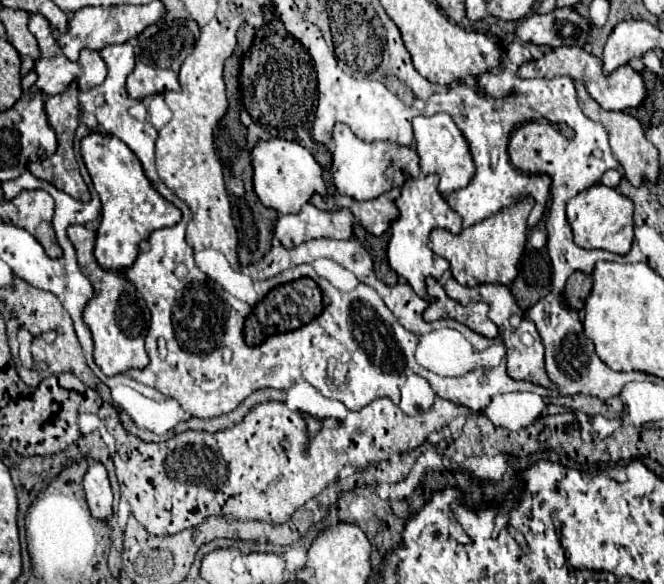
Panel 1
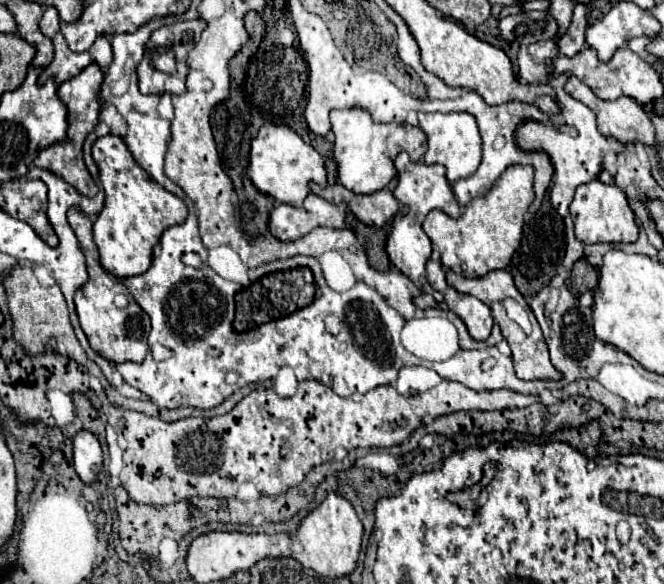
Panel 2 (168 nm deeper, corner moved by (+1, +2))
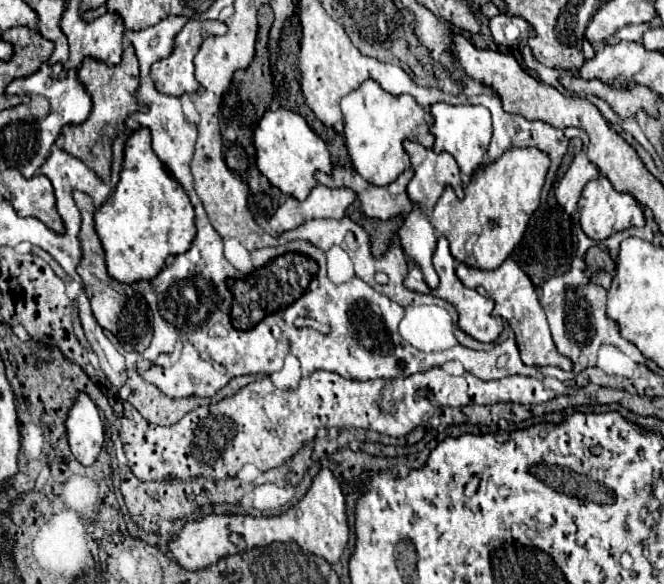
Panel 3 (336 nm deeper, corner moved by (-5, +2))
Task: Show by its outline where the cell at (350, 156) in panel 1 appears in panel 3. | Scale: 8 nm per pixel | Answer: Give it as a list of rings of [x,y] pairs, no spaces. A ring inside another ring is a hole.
[[[367,80],[341,100],[341,110],[345,118],[345,146],[353,168],[373,186],[387,186],[409,168],[411,162],[403,150],[405,140],[421,142],[425,148],[433,146],[435,138],[427,126],[427,112],[409,94],[393,96],[377,82]]]

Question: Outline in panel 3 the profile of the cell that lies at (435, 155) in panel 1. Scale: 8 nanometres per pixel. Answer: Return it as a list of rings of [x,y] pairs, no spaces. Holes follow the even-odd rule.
[[[445,102],[433,104],[431,106],[431,116],[433,116],[433,128],[431,134],[435,136],[435,146],[433,150],[439,152],[449,152],[463,174],[473,174],[483,162],[485,162],[485,152],[491,142],[491,114],[483,106],[449,106]]]

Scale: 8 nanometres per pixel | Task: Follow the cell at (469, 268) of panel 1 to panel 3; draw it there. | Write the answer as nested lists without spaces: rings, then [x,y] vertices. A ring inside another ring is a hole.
[[[511,148],[497,162],[487,164],[485,168],[477,170],[475,180],[465,186],[465,198],[461,202],[457,200],[455,192],[447,188],[443,196],[439,198],[439,202],[435,204],[435,210],[431,214],[431,224],[441,236],[449,240],[453,258],[467,266],[473,266],[473,258],[475,258],[475,266],[479,270],[495,270],[497,266],[501,266],[511,256],[513,248],[521,242],[527,222],[531,214],[537,210],[547,168],[549,168],[549,156],[545,152],[537,148]]]

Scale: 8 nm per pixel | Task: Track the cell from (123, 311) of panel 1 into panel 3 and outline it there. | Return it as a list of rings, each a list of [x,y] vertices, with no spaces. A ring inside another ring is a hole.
[[[73,192],[77,208],[83,216],[83,224],[81,224],[81,232],[79,232],[79,242],[81,242],[81,250],[83,250],[83,260],[77,266],[77,274],[83,280],[83,288],[85,294],[91,302],[91,312],[97,320],[97,324],[105,330],[109,330],[111,334],[117,336],[119,344],[127,350],[127,352],[143,352],[149,348],[151,338],[153,338],[153,328],[151,328],[151,320],[149,320],[149,306],[145,302],[145,298],[129,284],[117,282],[115,278],[109,276],[107,266],[105,266],[105,252],[101,246],[101,240],[93,228],[93,216],[95,216],[95,206],[93,200],[83,194],[83,192]]]

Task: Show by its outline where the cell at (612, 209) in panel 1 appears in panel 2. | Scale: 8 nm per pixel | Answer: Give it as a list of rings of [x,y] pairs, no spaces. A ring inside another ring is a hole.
[[[599,180],[581,184],[571,202],[571,216],[575,222],[575,236],[585,244],[597,242],[635,242],[639,228],[635,226],[635,214],[629,208],[627,196],[615,184],[603,184]]]

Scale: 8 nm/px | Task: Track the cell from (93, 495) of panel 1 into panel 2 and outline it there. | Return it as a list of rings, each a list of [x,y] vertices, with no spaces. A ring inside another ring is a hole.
[[[83,428],[73,436],[73,464],[83,482],[93,482],[103,468],[103,454],[97,436]]]

